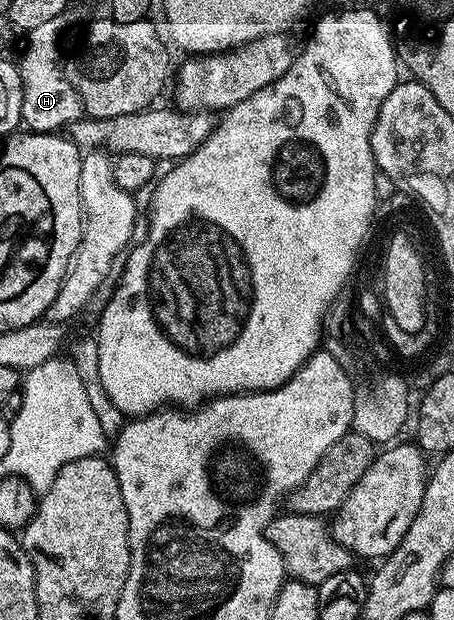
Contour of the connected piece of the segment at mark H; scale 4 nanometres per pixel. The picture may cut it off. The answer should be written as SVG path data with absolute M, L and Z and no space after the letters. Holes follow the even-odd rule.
M68 16L47 19L41 29L28 30L29 42L21 53L19 68L23 83L23 103L21 104L21 125L30 133L57 133L74 121L81 120L83 110L81 100L71 83L65 79L62 65L61 40L68 27ZM58 60L58 61L57 61Z

